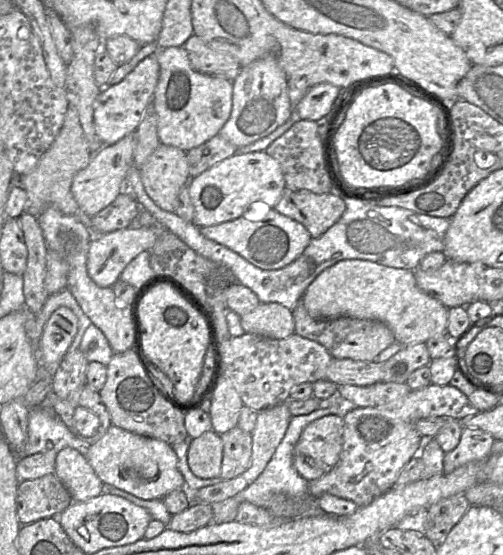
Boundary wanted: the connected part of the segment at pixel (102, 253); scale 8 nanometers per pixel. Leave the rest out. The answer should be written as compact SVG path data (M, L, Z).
M131 226L110 233L93 235L87 256L89 277L102 288L112 288L126 266L141 252L149 251L157 240L153 229Z

